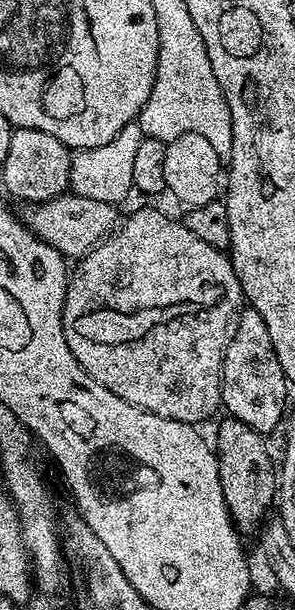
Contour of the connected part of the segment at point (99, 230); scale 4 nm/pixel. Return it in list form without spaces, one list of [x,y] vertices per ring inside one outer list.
[[[74,193],[58,195],[44,203],[33,203],[22,208],[21,218],[27,228],[49,245],[57,249],[71,261],[78,261],[88,255],[94,247],[102,243],[112,231],[116,230],[116,204],[105,201],[93,201],[89,197],[81,197]]]

